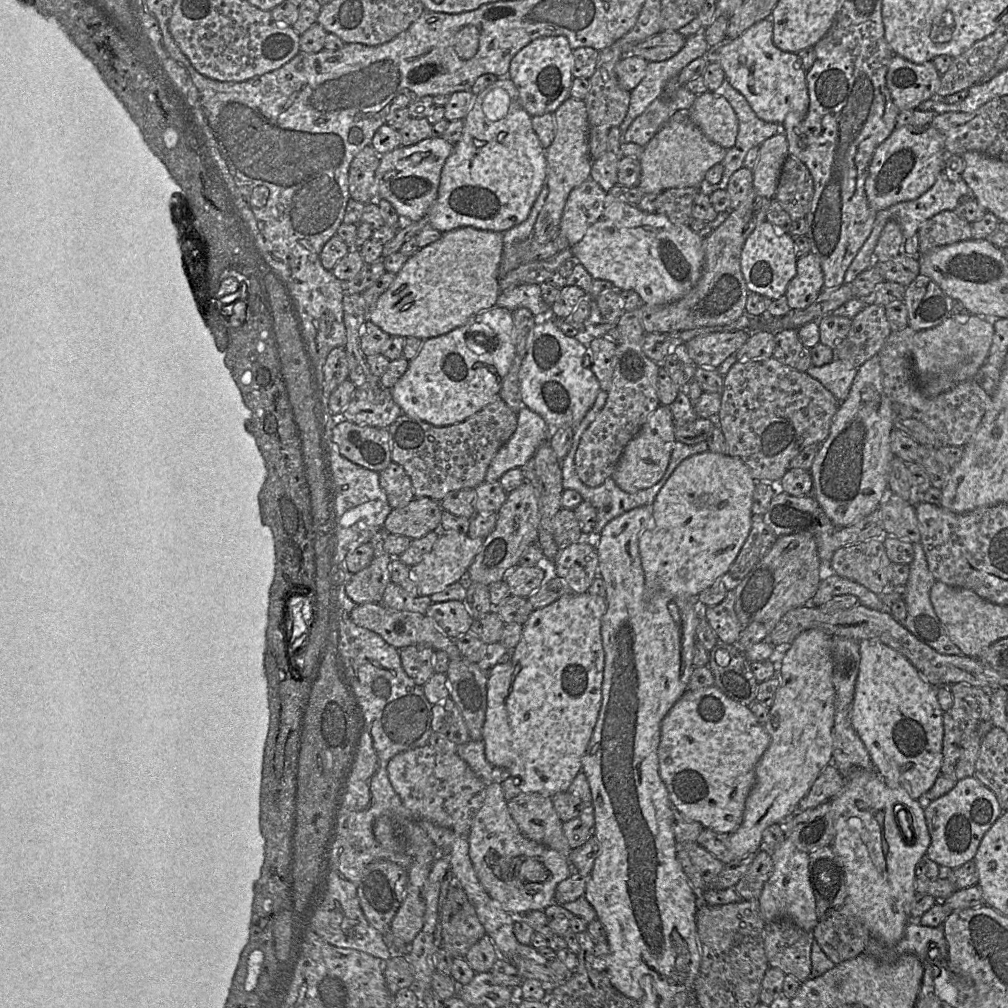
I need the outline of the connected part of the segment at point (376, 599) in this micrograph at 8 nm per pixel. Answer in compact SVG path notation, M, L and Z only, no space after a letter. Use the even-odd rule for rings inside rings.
M384 531L372 539L374 555L371 563L352 575L346 586L347 595L358 604L382 603L385 589L391 582L392 556L384 547Z

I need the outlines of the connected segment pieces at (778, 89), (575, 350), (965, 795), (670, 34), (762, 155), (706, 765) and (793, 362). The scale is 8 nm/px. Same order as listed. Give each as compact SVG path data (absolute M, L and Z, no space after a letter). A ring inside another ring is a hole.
M771 16L752 25L738 38L726 40L716 47L710 47L704 56L708 62L717 62L725 72L726 80L748 101L756 116L765 122L783 124L788 114L805 117L809 109L809 94L806 72L797 53L785 52L773 44L773 23Z
M553 320L536 324L527 340L527 352L519 371L523 403L539 414L551 429L570 426L574 430L593 406L601 390L587 366L587 349L574 337L566 336Z
M974 776L960 779L952 790L924 808L931 844L926 855L943 870L952 870L973 860L985 833L1003 813L995 793Z
M661 31L630 49L626 56L638 56L647 62L667 60L684 46L686 37L678 31Z
M784 133L772 136L759 146L758 161L753 170L754 191L763 197L774 198L788 156L788 142Z
M715 685L696 691L686 690L670 709L661 723L661 735L658 749L659 775L667 788L672 807L687 818L700 823L704 828L709 828L720 833L731 834L742 823L746 799L755 783L757 764L769 744L769 734L766 732L763 724L761 724L750 711L749 707L729 699Z
M797 329L779 330L774 336L774 358L799 371L812 365L810 349L801 342Z

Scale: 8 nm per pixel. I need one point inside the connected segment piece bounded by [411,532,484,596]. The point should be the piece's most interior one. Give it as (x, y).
(448, 561)

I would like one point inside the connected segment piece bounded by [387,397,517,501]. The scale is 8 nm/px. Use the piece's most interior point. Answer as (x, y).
(438, 459)

